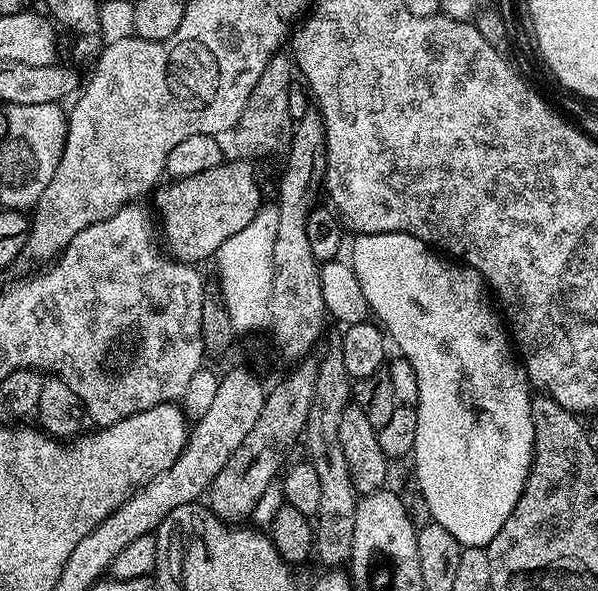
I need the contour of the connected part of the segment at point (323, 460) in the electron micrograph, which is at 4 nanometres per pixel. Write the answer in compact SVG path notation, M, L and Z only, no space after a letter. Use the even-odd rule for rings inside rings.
M330 336L323 341L324 349L318 352L318 382L314 390L314 402L310 402L308 420L304 424L302 446L304 444L305 450L308 451L307 459L318 474L318 486L322 486L322 502L314 520L316 530L314 556L317 561L320 559L325 564L323 566L325 569L336 570L347 565L352 559L358 493L351 482L350 469L346 466L346 457L342 454L341 438L338 435L343 411L354 396L354 381L346 370L341 337Z

